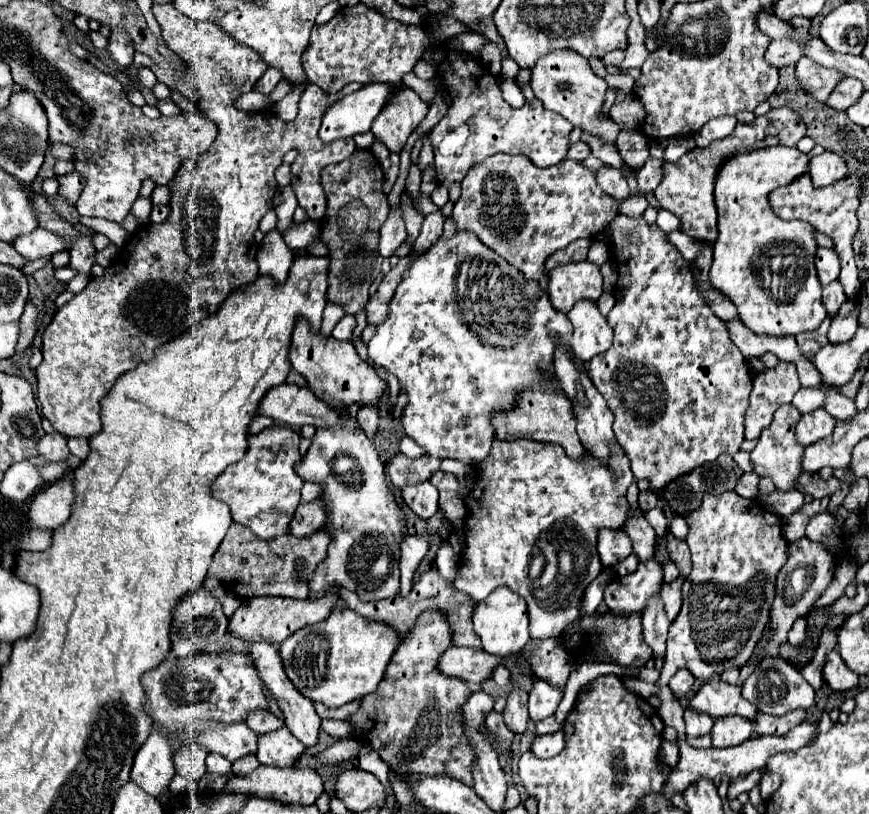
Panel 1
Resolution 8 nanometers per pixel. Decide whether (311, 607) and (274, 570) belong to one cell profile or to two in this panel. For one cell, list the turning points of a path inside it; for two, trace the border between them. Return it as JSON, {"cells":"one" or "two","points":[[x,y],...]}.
{"cells":"two","points":[[242,601],[250,600],[261,596],[284,596],[291,597],[294,599],[305,599],[310,597]]}

